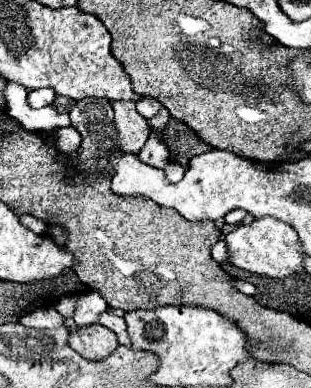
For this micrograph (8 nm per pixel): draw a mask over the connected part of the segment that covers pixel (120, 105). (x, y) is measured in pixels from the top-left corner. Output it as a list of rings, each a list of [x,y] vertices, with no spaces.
[[[134,100],[112,102],[114,108],[114,126],[116,126],[116,146],[120,152],[138,154],[144,146],[150,126],[148,120],[142,118],[134,106]]]

